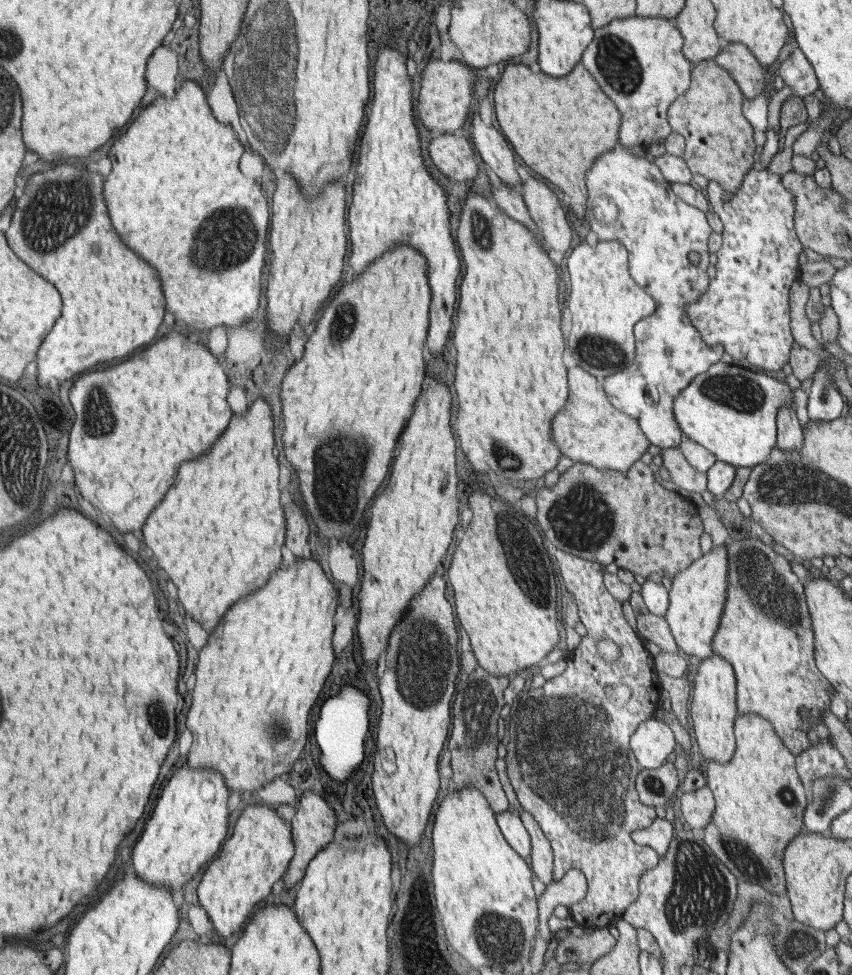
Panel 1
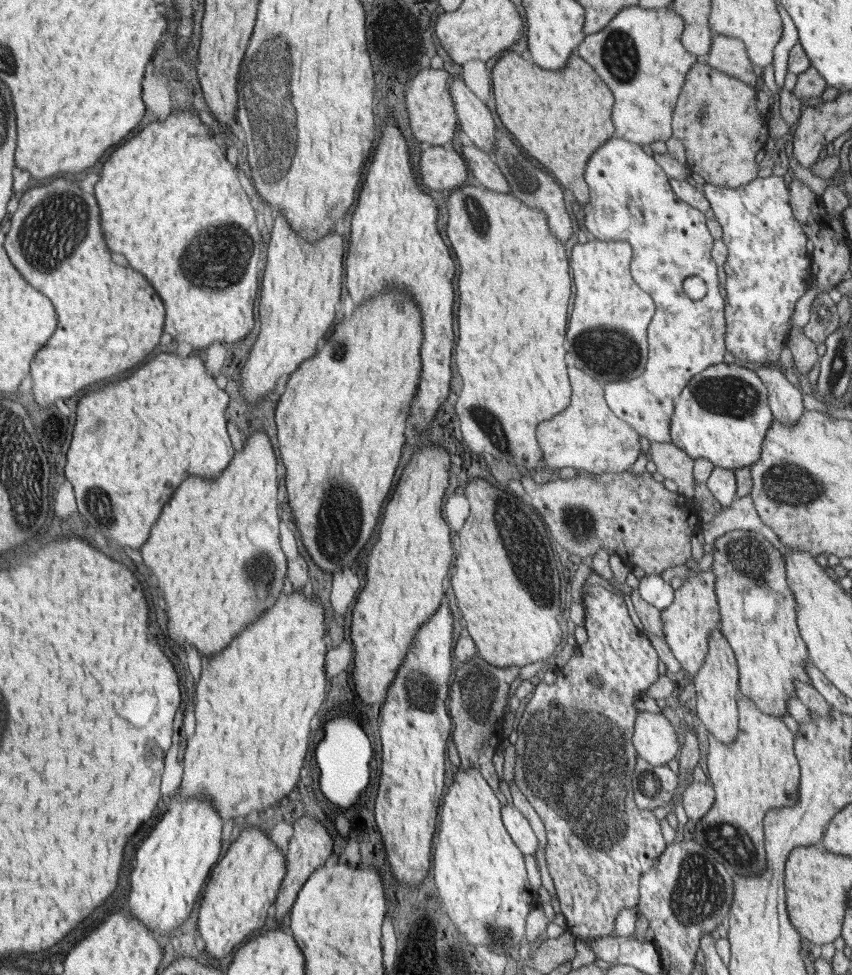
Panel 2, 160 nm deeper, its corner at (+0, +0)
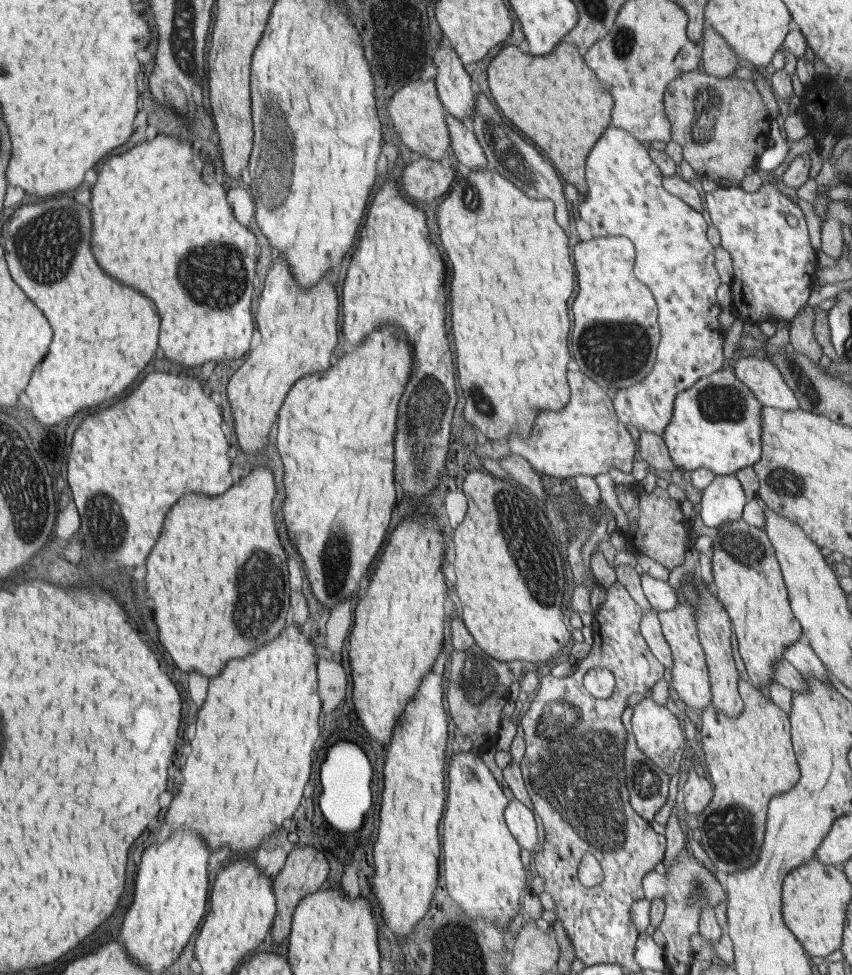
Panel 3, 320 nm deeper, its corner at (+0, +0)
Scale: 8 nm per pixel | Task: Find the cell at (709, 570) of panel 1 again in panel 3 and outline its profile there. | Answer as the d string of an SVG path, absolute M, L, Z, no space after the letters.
M685 602L672 610L659 612L659 619L664 638L670 646L673 657L673 665L667 672L670 686L676 690L680 700L690 708L700 708L704 711L710 706L711 684L705 653L697 633L695 612Z

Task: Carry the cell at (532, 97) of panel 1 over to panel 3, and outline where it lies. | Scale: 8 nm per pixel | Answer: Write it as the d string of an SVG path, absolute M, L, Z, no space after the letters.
M568 39L560 41L551 53L544 56L524 53L520 47L508 45L497 54L495 59L492 59L486 72L488 73L489 87L498 108L536 146L540 146L540 150L550 158L549 161L555 166L564 183L572 184L580 194L586 194L585 162L588 152L611 125L611 110L614 103L611 94L602 88L598 77L586 64L583 51Z

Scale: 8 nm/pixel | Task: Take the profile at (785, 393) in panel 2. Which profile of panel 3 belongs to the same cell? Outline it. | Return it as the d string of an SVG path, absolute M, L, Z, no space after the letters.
M762 354L738 358L729 365L734 368L734 375L756 395L762 407L786 411L800 409L798 399L782 379L780 371Z

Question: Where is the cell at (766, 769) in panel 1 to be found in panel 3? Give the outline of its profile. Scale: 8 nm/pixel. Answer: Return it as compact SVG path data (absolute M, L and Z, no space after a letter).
M739 677L738 688L743 700L743 711L738 716L729 717L721 710L708 706L702 715L701 744L698 747L704 751L708 776L710 776L710 782L714 784L714 798L706 806L706 810L698 815L694 831L700 845L704 846L704 852L712 860L712 864L726 874L744 871L758 862L765 840L764 826L766 826L768 802L775 794L790 790L801 775L793 751L789 715L781 710L772 699L766 698L752 684L752 681Z

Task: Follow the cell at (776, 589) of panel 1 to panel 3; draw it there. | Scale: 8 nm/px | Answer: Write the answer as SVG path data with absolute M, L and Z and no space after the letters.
M741 519L720 526L712 539L711 563L716 595L731 618L749 680L759 690L760 686L769 686L774 681L773 666L784 657L784 650L803 639L801 624L792 612L774 547L764 529Z

